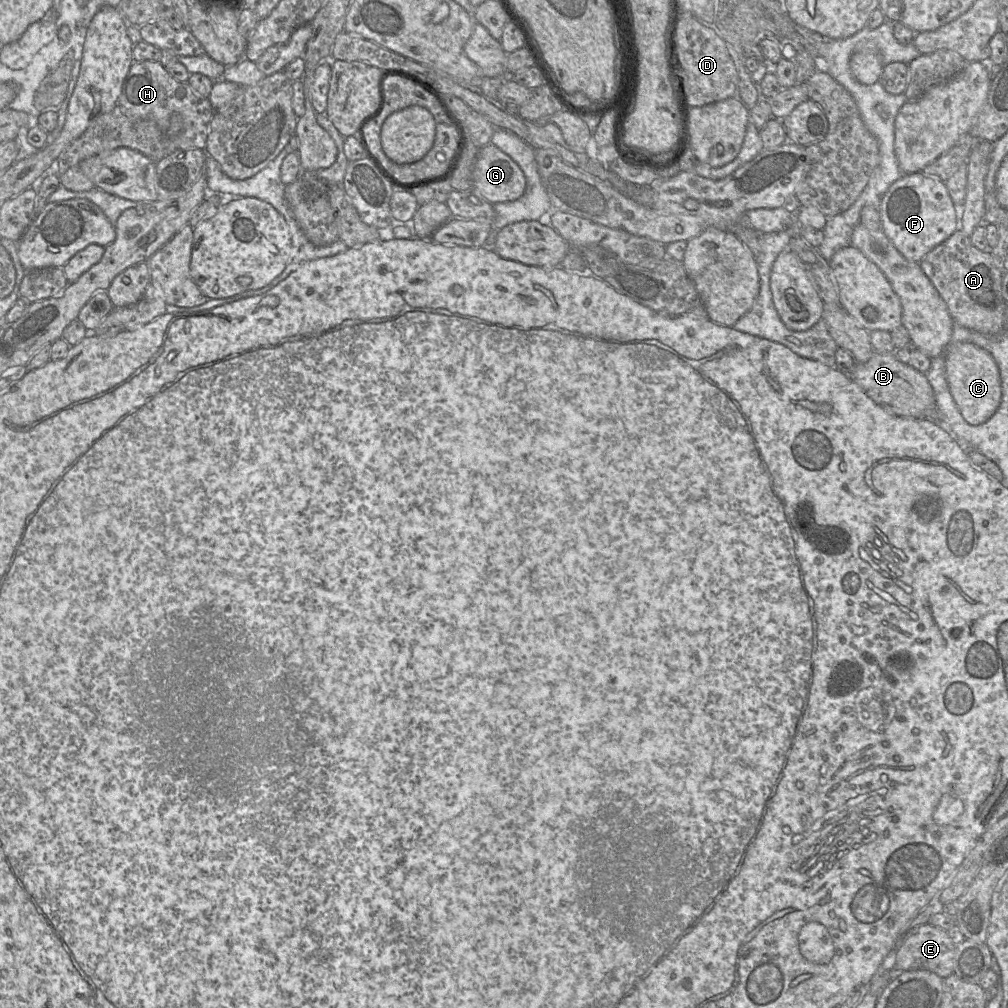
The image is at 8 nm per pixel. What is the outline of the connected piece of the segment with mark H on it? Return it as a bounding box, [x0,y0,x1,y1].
[118,62,215,155]

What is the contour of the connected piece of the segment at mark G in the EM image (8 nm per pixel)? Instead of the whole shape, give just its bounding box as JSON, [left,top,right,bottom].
[473,143,526,204]

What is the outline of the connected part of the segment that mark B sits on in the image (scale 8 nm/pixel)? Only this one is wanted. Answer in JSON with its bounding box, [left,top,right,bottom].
[849,352,936,421]

